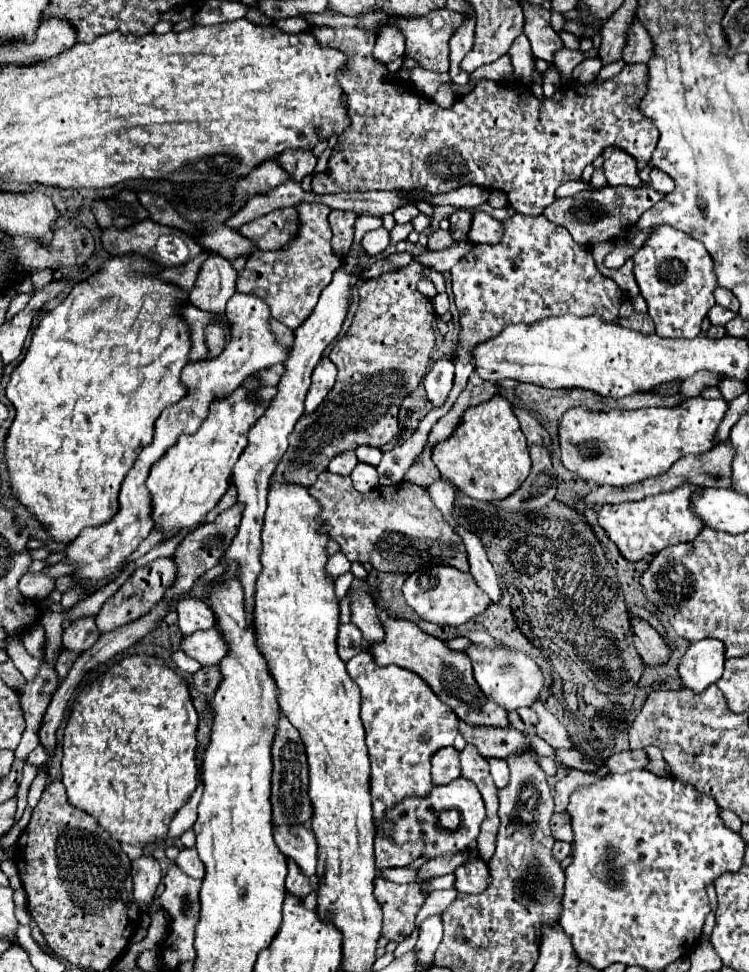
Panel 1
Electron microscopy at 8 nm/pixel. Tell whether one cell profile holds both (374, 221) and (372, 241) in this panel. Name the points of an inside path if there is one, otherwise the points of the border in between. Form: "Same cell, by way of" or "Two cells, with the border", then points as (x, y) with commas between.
Two cells, with the border (359, 253), (360, 241), (363, 239), (363, 236), (365, 236), (367, 232), (370, 232), (371, 230), (376, 230), (377, 228), (380, 228), (383, 225)

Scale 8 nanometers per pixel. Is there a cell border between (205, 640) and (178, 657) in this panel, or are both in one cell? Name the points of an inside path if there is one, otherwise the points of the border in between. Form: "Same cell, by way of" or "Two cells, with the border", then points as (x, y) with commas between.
Two cells, with the border (181, 649), (187, 656), (194, 658), (195, 660), (197, 660), (197, 662), (199, 662), (199, 664), (202, 664), (202, 666)

